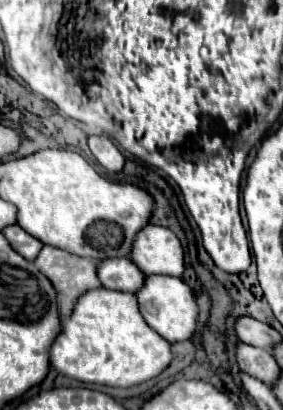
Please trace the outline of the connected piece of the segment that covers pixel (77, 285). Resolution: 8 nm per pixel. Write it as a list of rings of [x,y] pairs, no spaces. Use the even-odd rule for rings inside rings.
[[[44,246],[34,260],[34,266],[54,284],[58,292],[58,312],[68,316],[76,298],[92,288],[100,288],[100,282],[94,272],[96,260],[80,258],[70,252],[64,252],[54,246]]]

